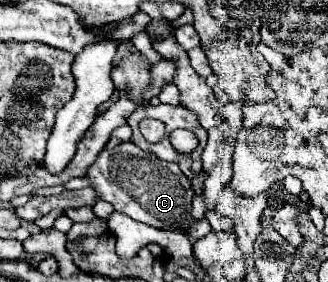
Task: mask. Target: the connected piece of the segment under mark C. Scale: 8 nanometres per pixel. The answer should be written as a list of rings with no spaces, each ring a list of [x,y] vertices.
[[[132,142],[120,144],[112,150],[102,150],[96,162],[86,170],[84,178],[90,180],[90,188],[94,188],[100,200],[110,202],[116,212],[122,212],[142,224],[162,230],[172,230],[174,226],[188,230],[190,222],[196,222],[190,216],[194,190],[178,164],[162,162],[156,156],[136,148]]]

